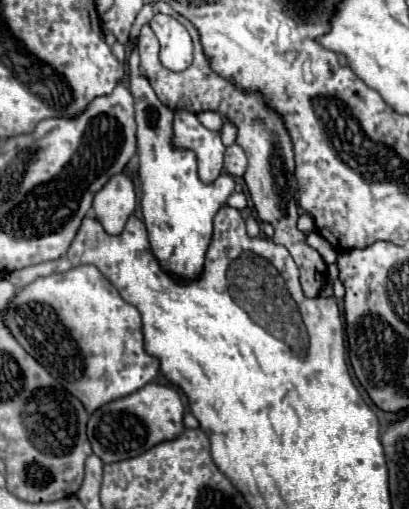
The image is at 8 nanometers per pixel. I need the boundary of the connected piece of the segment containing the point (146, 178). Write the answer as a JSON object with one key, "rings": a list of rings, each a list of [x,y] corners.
{"rings":[[[137,41],[128,56],[130,67],[130,91],[136,103],[138,123],[138,155],[140,169],[138,177],[142,183],[142,215],[148,231],[152,255],[158,259],[162,271],[166,271],[176,283],[192,283],[200,279],[206,251],[212,241],[214,215],[226,203],[234,191],[234,179],[222,173],[214,183],[204,185],[196,173],[196,157],[192,151],[178,151],[170,145],[172,141],[172,119],[174,113],[166,107],[150,87],[148,79],[140,75],[140,55]]]}

